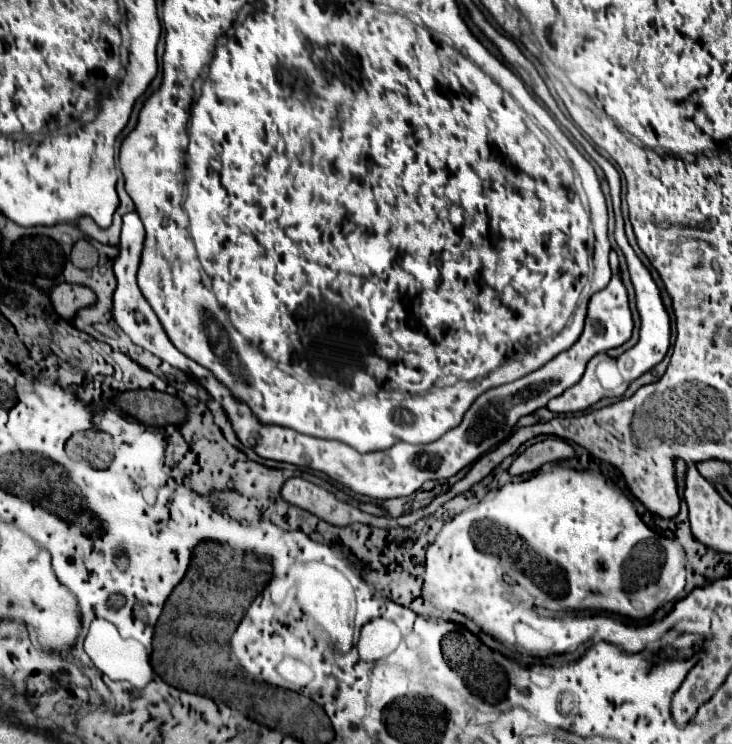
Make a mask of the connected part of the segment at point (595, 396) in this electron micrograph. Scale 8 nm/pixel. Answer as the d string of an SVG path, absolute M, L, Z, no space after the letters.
M597 354L589 364L587 370L583 374L583 378L567 388L561 396L553 398L547 408L551 412L559 412L559 414L567 414L567 412L579 412L579 410L587 410L589 406L593 406L595 402L599 402L603 396L607 396L607 392L601 388L597 376L595 376L595 366L599 364L601 358L607 358L605 354Z

